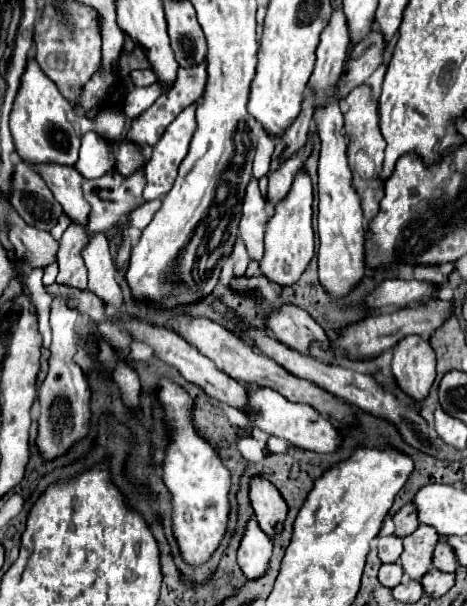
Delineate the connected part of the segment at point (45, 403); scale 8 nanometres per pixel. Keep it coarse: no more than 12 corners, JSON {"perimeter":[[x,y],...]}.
{"perimeter":[[52,298],[36,446],[44,462],[90,432],[78,312]]}

